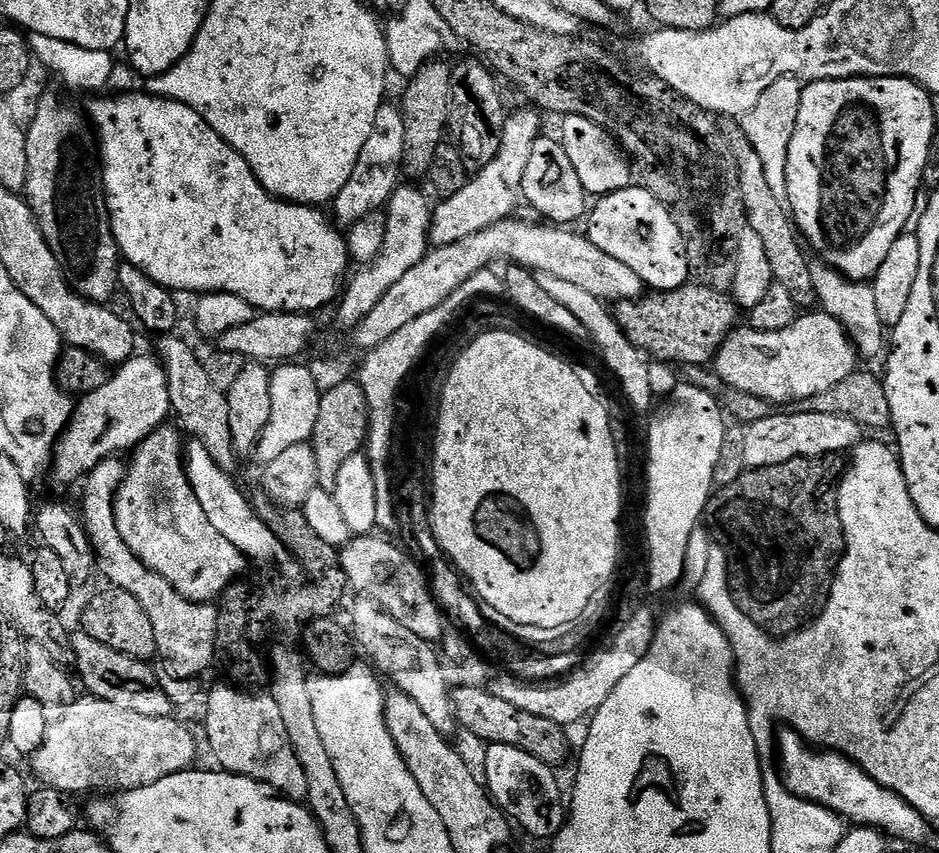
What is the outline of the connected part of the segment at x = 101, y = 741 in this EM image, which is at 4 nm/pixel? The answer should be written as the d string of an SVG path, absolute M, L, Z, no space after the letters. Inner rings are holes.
M81 695L49 723L44 741L31 753L32 772L40 779L41 785L69 794L115 794L145 788L162 778L170 778L170 774L187 772L195 765L192 763L196 760L196 736L182 721L176 719L175 715L146 718L146 714L122 710L114 706L114 702L99 700L97 696Z

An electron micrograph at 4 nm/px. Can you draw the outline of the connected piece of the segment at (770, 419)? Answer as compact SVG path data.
M799 410L789 412L792 412L789 416L769 414L766 418L762 418L762 422L747 425L744 462L748 468L774 466L778 462L803 456L848 454L861 443L861 426L850 418L842 418L838 414L814 414Z

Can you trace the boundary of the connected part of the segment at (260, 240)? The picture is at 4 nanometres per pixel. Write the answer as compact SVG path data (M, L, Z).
M137 90L127 95L105 95L105 100L96 100L88 108L88 116L96 127L98 144L98 164L102 169L104 200L108 203L108 221L120 247L120 255L127 263L132 264L142 274L146 274L154 282L171 290L173 293L192 292L229 292L245 300L251 308L266 312L299 312L301 314L316 314L319 308L335 301L342 292L344 271L350 265L348 242L343 235L335 232L337 229L330 223L329 217L323 216L321 209L307 204L294 204L286 200L277 200L271 196L258 182L258 178L250 170L248 163L228 145L210 125L199 116L190 106L177 100L166 100L163 96L145 94Z

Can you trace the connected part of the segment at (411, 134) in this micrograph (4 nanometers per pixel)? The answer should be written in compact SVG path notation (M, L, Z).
M433 58L425 62L418 70L418 74L407 81L408 89L404 92L404 125L406 126L406 148L404 150L403 175L427 177L430 166L434 162L434 154L438 154L440 145L445 143L444 131L449 131L448 111L450 110L450 78L452 77L453 65L447 64L447 59Z

